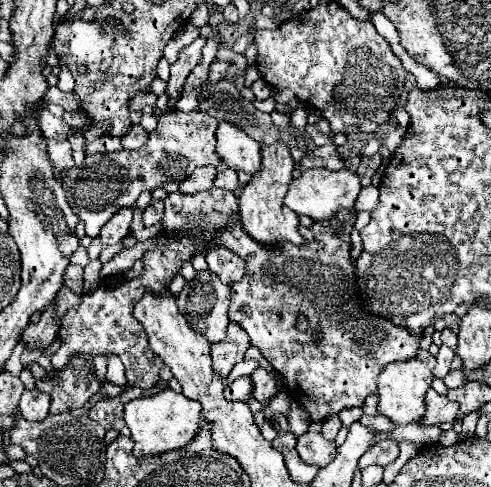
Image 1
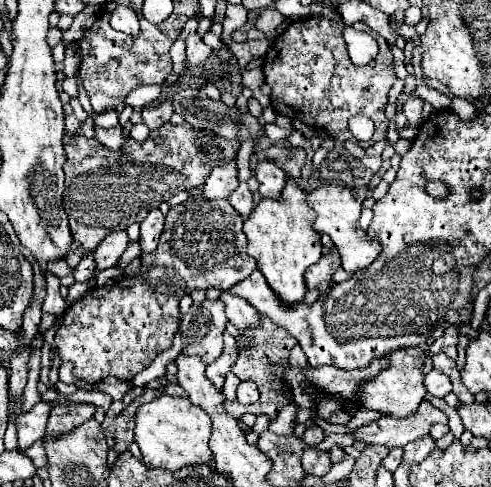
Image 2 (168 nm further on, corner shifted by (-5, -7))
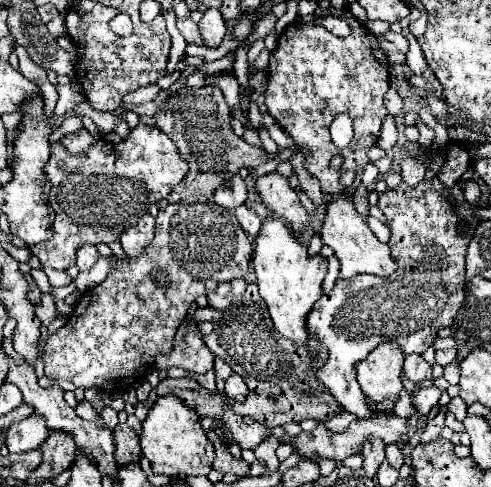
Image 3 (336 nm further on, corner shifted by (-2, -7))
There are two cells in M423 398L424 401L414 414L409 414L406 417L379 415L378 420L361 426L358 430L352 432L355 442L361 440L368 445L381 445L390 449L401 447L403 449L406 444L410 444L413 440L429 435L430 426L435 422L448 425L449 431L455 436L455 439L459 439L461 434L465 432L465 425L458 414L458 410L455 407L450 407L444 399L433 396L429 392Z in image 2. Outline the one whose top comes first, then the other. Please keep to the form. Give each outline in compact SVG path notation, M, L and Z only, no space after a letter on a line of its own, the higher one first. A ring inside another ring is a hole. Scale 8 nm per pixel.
M429 392L426 393L423 398L424 401L430 402L430 404L433 404L436 408L439 408L444 414L446 414L448 418L447 425L450 429L449 431L455 436L455 439L459 439L461 434L465 432L465 425L458 414L458 410L456 410L455 407L450 407L444 399L433 396L433 394L431 395Z
M422 401L414 414L406 417L379 415L378 420L361 426L352 432L355 442L381 445L387 448L403 447L413 440L429 435L430 426L435 422L448 424L446 414L430 402Z

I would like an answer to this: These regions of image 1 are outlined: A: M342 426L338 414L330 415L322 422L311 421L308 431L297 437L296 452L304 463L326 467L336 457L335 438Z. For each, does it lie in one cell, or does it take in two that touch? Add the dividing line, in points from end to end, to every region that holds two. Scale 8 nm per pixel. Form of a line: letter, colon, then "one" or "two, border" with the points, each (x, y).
A: two, border (321, 422), (321, 434), (325, 438), (334, 441)

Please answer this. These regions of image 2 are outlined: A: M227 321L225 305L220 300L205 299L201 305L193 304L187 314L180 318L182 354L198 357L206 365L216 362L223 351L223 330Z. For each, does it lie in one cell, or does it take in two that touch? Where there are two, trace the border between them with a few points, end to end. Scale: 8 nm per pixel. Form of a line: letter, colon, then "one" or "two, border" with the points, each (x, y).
A: one

